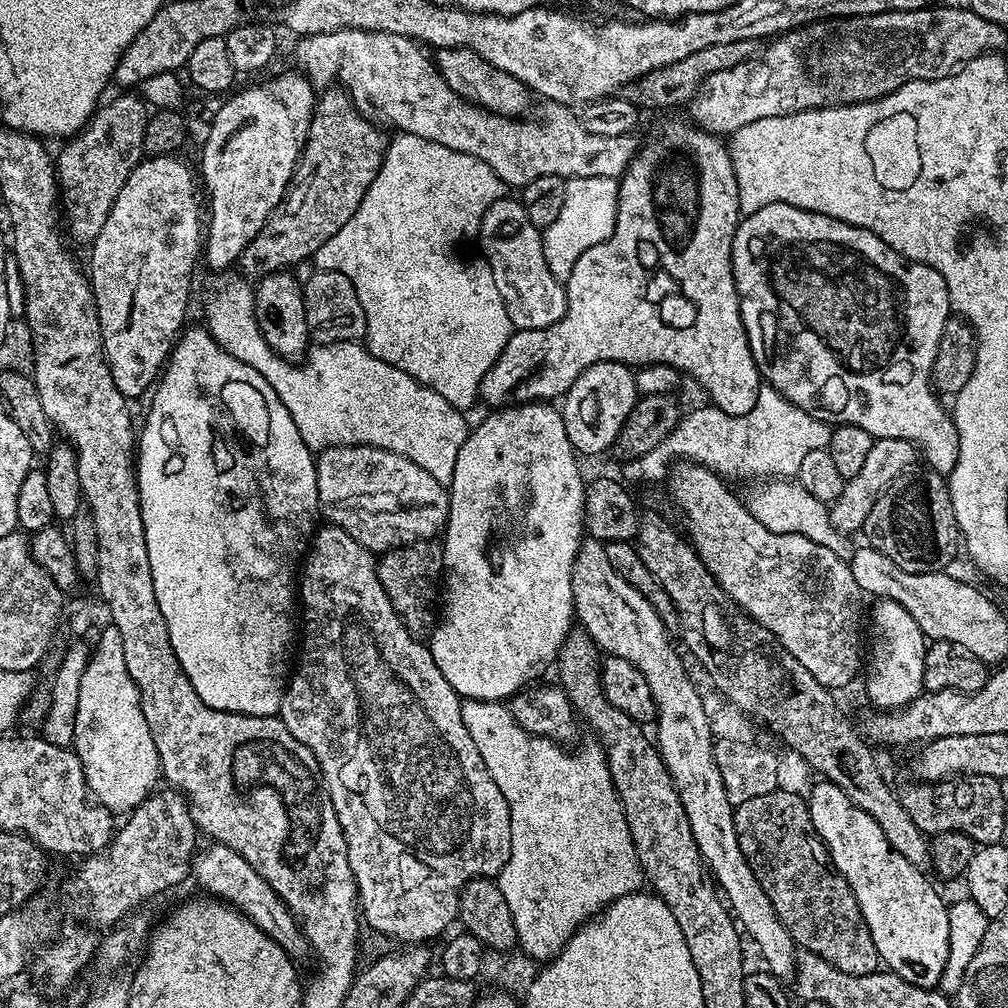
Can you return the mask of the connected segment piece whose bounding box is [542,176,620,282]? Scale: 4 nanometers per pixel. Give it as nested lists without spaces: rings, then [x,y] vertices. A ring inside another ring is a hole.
[[[603,176],[602,178],[571,177],[566,186],[566,202],[562,202],[562,210],[550,226],[543,229],[544,253],[546,266],[550,266],[550,274],[562,282],[570,278],[570,270],[574,270],[574,262],[590,246],[598,246],[598,242],[606,242],[610,234],[614,234],[616,211],[618,210],[619,183]]]

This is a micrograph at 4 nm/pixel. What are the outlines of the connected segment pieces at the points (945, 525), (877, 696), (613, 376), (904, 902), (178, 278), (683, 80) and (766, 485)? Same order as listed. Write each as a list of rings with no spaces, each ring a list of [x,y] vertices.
[[[933,470],[909,471],[899,476],[874,502],[874,510],[866,518],[862,532],[868,535],[867,543],[878,549],[889,565],[907,572],[942,572],[956,556],[961,547],[960,527],[954,518],[954,506],[948,493],[948,481]]]
[[[877,599],[870,608],[872,657],[866,660],[868,696],[880,710],[895,710],[924,692],[924,649],[926,637],[914,618],[898,602]]]
[[[598,362],[589,366],[562,397],[566,434],[577,453],[596,456],[607,448],[609,451],[615,445],[626,418],[630,418],[637,399],[636,377],[629,365]]]
[[[819,782],[806,799],[814,830],[824,841],[837,872],[846,878],[858,898],[862,918],[870,926],[870,938],[878,946],[883,967],[906,982],[936,988],[946,970],[950,954],[948,904],[932,889],[929,877],[886,842],[878,822],[859,808],[838,786]]]
[[[179,155],[150,156],[141,159],[140,165],[133,170],[130,178],[126,178],[126,186],[122,186],[122,191],[118,193],[118,198],[114,198],[114,206],[110,206],[110,214],[106,218],[106,223],[102,225],[102,230],[98,230],[98,238],[93,240],[90,245],[90,251],[92,251],[90,283],[92,285],[92,297],[96,303],[96,313],[99,318],[99,330],[103,338],[103,350],[107,356],[111,377],[114,379],[114,386],[118,387],[119,392],[126,400],[132,400],[132,398],[142,395],[145,391],[146,394],[157,381],[172,350],[172,346],[185,325],[186,321],[184,321],[184,318],[188,312],[188,291],[192,288],[192,271],[196,268],[196,260],[198,264],[202,256],[202,220],[200,224],[202,192],[198,187],[198,180],[194,175],[193,165],[191,168],[186,161],[180,159]]]
[[[739,40],[738,42],[718,42],[718,46],[706,46],[706,50],[698,50],[689,54],[679,62],[670,62],[670,66],[658,66],[658,70],[650,70],[633,84],[620,89],[622,99],[635,104],[641,110],[647,108],[676,108],[679,104],[687,105],[699,92],[702,82],[720,70],[730,70],[747,60],[755,60],[761,55],[762,44],[759,40]]]
[[[768,478],[746,496],[750,514],[766,526],[774,534],[802,534],[810,538],[810,542],[818,542],[818,546],[826,546],[826,550],[834,550],[838,558],[851,561],[854,544],[849,537],[840,532],[832,524],[832,514],[829,505],[824,504],[814,494],[809,494],[799,482],[792,478]]]

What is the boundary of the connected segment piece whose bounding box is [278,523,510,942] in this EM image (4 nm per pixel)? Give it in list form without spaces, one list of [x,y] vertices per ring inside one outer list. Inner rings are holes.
[[[325,523],[323,527],[315,529],[298,576],[302,639],[298,644],[298,659],[295,661],[294,671],[287,681],[280,703],[278,718],[284,723],[286,730],[290,730],[290,734],[294,734],[294,738],[298,738],[298,742],[302,742],[302,746],[306,746],[314,754],[324,776],[324,786],[328,789],[334,814],[338,814],[338,822],[346,838],[350,870],[356,879],[358,908],[363,921],[384,936],[412,940],[408,942],[428,942],[424,940],[442,935],[452,923],[457,923],[460,892],[469,882],[480,876],[495,878],[499,876],[502,866],[506,866],[510,858],[510,810],[506,806],[502,790],[498,790],[494,778],[490,778],[490,770],[486,770],[486,762],[482,762],[482,754],[478,754],[478,746],[474,746],[474,738],[470,738],[466,722],[462,722],[461,696],[453,690],[450,682],[446,682],[446,678],[442,678],[442,670],[438,670],[434,662],[431,647],[409,634],[390,598],[386,598],[386,590],[382,590],[382,582],[378,580],[376,573],[377,557],[354,542],[354,538],[350,538],[350,534],[346,534],[346,530],[336,524]]]

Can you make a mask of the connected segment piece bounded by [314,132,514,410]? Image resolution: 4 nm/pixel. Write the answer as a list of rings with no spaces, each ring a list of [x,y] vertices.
[[[402,132],[389,139],[388,147],[384,149],[384,160],[380,163],[380,169],[377,170],[374,180],[370,182],[358,210],[354,210],[350,222],[346,222],[346,226],[342,226],[342,230],[338,230],[334,238],[327,240],[316,251],[314,257],[317,269],[334,270],[350,278],[358,294],[358,302],[362,302],[362,310],[366,314],[364,334],[369,354],[374,358],[382,358],[382,362],[390,366],[401,368],[406,374],[410,374],[410,378],[422,382],[422,386],[434,390],[434,394],[442,394],[442,398],[446,398],[450,406],[461,410],[468,410],[472,403],[477,403],[480,384],[486,378],[490,366],[494,366],[498,354],[502,354],[506,342],[512,337],[514,331],[510,314],[506,314],[506,306],[502,302],[502,294],[498,294],[498,286],[494,286],[494,274],[486,262],[484,253],[478,250],[476,241],[480,235],[480,223],[488,207],[496,200],[505,199],[509,192],[508,185],[502,182],[502,178],[498,178],[498,174],[494,174],[494,170],[490,170],[490,166],[486,166],[486,162],[465,152],[450,150],[450,146],[442,146],[426,138],[418,138],[418,134]]]

